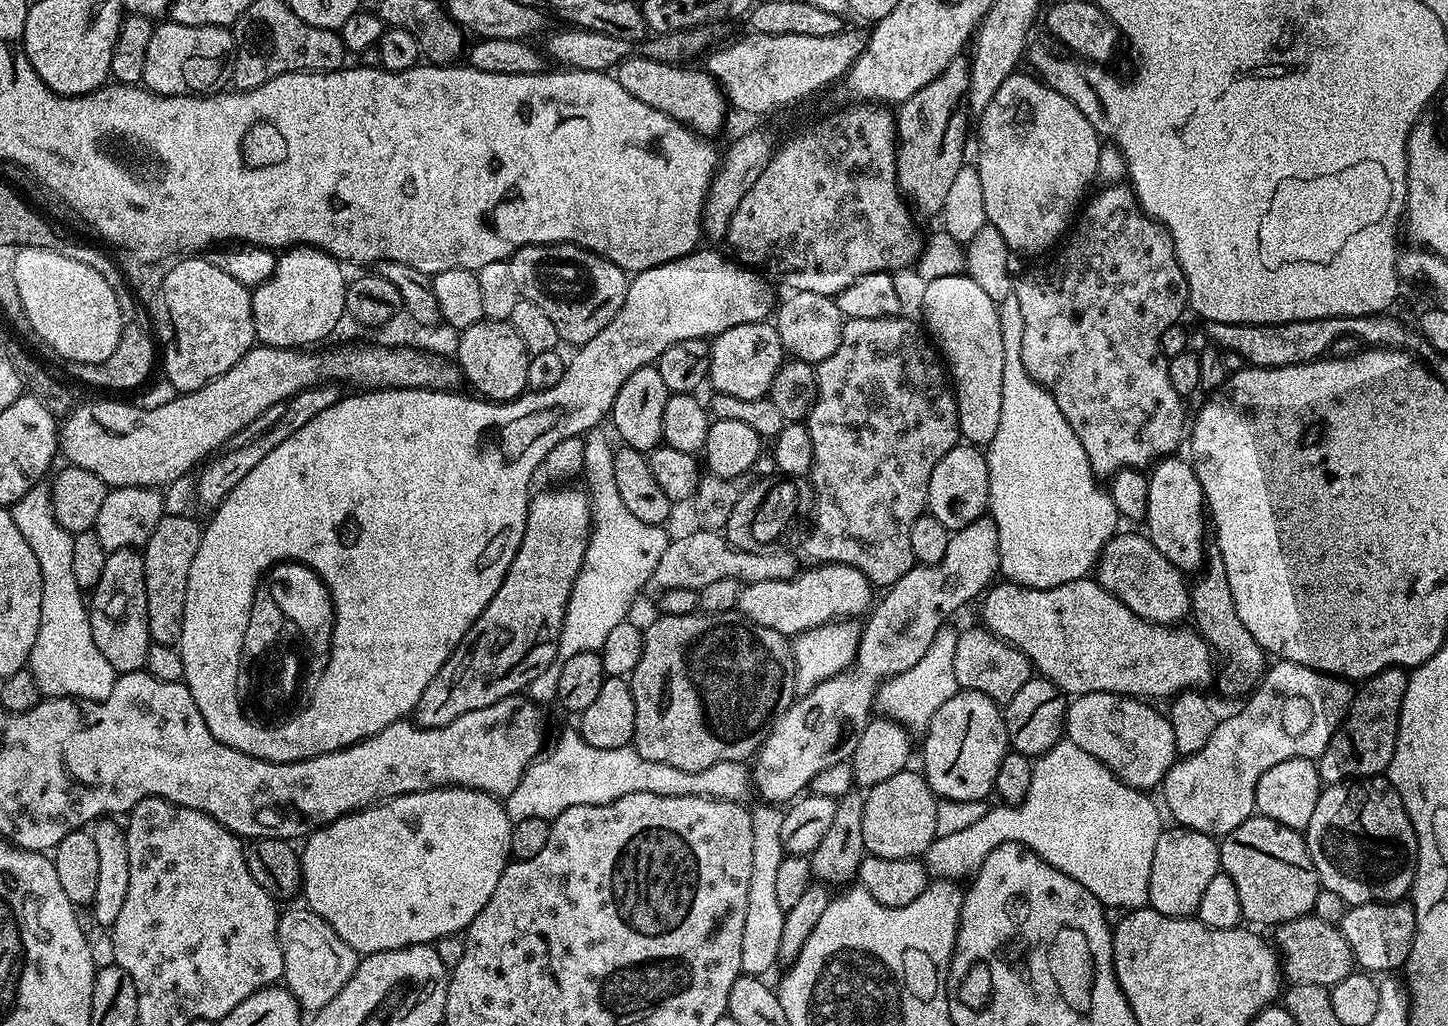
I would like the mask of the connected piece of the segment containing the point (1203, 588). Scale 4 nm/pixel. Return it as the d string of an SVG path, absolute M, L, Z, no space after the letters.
M1215 546L1207 549L1204 566L1195 580L1190 588L1192 593L1190 620L1195 631L1199 632L1218 657L1219 668L1214 680L1215 687L1220 687L1220 692L1224 696L1247 697L1264 676L1266 653L1262 646L1258 646L1258 642L1254 642L1254 634L1250 634L1246 626L1242 626L1242 618L1238 618L1234 594L1230 594L1230 582L1226 582L1226 562L1222 562L1222 554Z

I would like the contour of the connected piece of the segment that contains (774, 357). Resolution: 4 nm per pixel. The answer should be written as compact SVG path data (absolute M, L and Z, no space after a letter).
M761 322L759 324L743 324L726 329L720 336L711 341L710 370L707 383L712 384L713 393L734 394L734 398L762 398L767 396L770 386L774 382L774 374L778 374L781 364L786 359L782 346L782 338L778 338L775 323Z

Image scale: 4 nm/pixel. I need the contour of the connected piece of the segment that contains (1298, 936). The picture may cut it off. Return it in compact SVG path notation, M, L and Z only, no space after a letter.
M1309 914L1275 925L1274 932L1274 948L1278 953L1283 979L1288 984L1314 982L1330 990L1354 971L1350 946L1335 924L1322 922L1322 918Z

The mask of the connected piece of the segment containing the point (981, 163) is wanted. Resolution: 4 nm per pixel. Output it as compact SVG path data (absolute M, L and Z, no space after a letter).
M1013 72L1006 82L1002 82L1002 86L998 86L998 94L994 94L990 106L986 106L979 117L980 157L974 160L978 178L982 178L982 199L986 205L988 224L1002 234L1006 246L1016 254L1044 252L1047 248L1057 247L1085 199L1084 191L1088 183L1100 168L1102 145L1101 136L1094 126L1090 126L1090 122L1086 122L1082 110L1078 110L1074 102L1062 98L1062 94L1035 75L1023 76L1022 72Z

